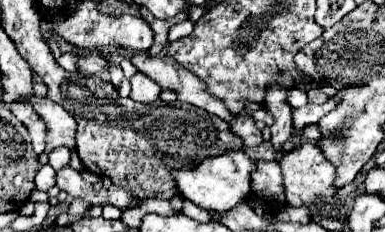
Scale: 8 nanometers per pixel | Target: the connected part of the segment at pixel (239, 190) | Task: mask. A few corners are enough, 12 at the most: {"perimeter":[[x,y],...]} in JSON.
{"perimeter":[[245,152],[173,172],[203,210],[231,210],[251,196]]}

